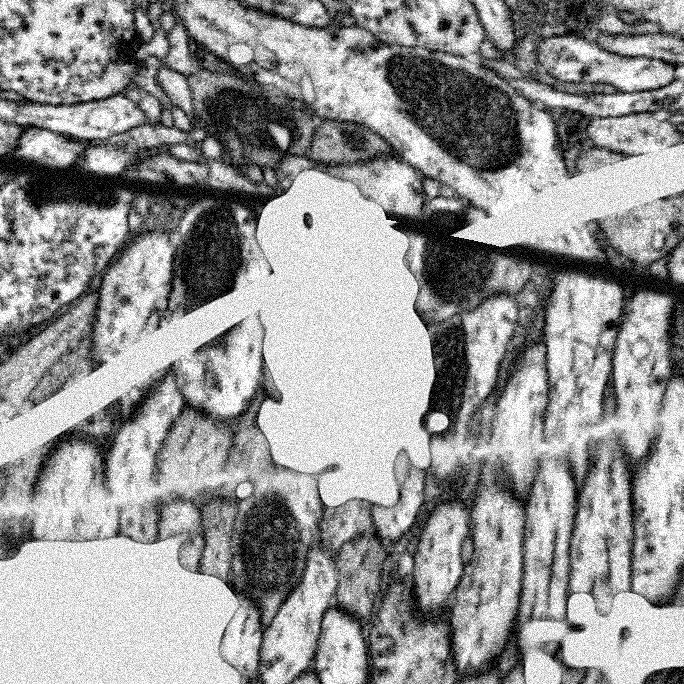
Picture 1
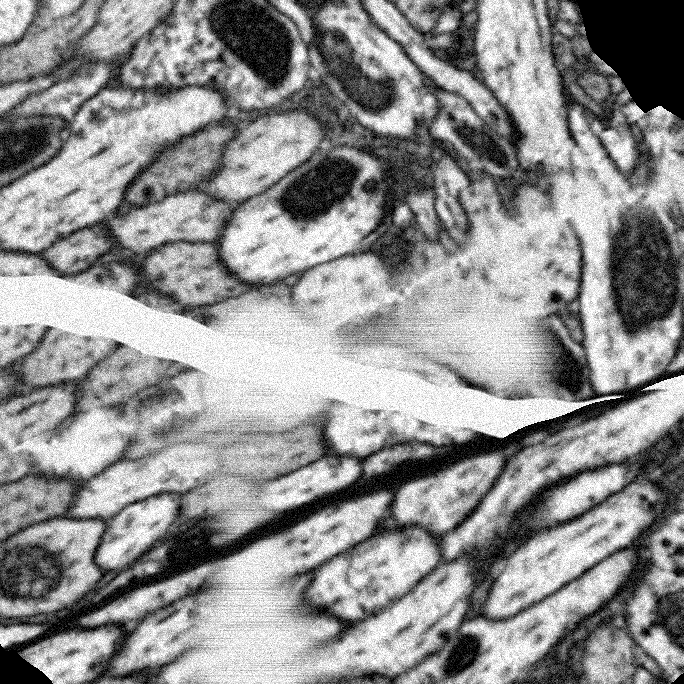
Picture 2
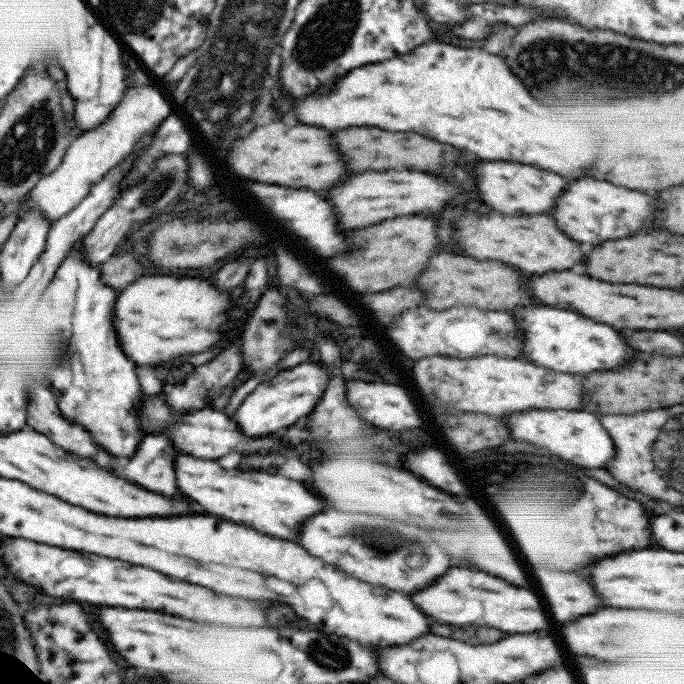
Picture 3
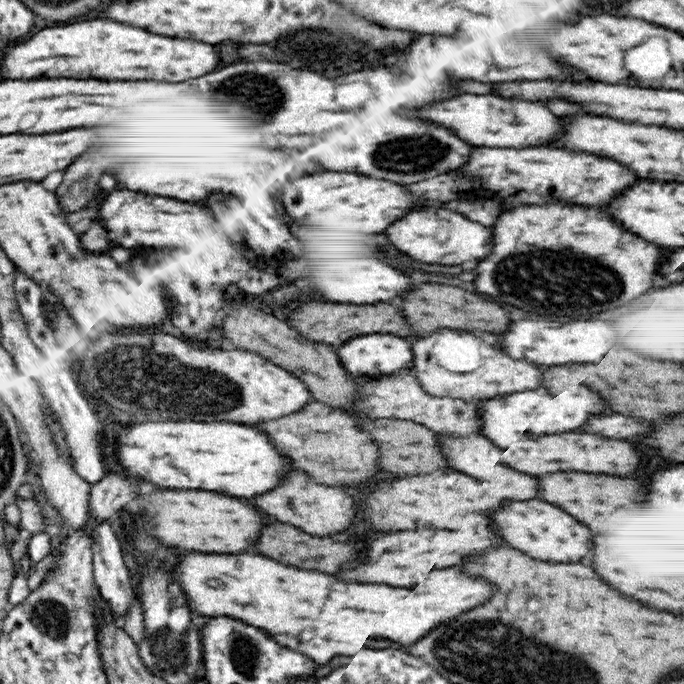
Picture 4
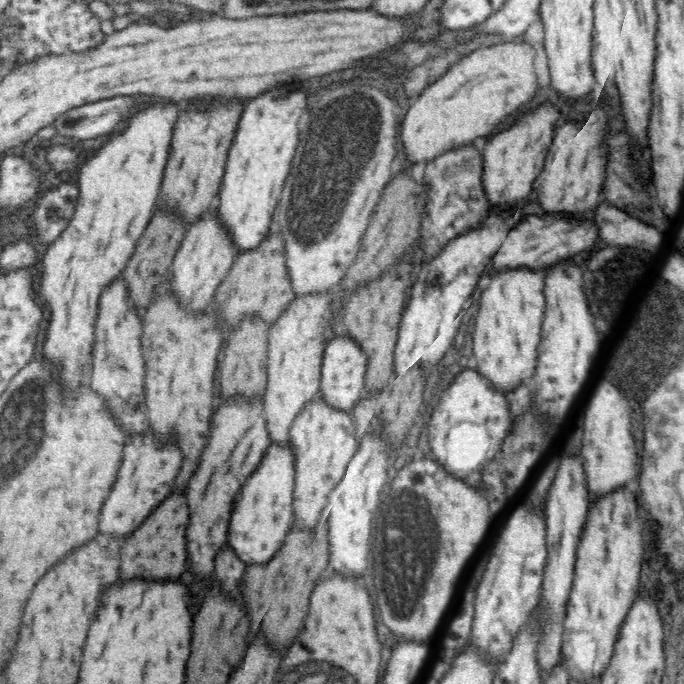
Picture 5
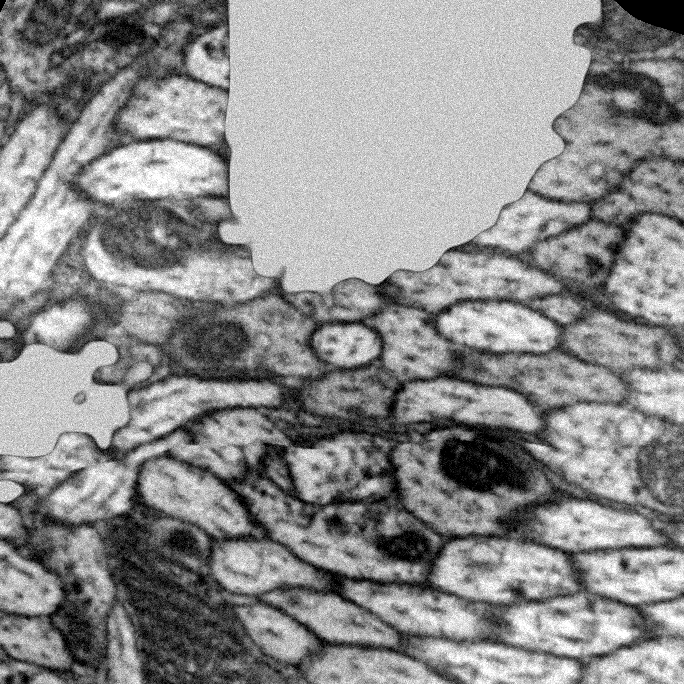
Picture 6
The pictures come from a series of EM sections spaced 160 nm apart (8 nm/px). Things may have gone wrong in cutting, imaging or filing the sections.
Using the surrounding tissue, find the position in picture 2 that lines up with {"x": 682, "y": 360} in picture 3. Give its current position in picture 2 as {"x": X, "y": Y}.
{"x": 28, "y": 470}

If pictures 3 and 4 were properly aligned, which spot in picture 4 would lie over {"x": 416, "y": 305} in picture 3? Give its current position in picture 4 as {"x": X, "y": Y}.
{"x": 415, "y": 422}

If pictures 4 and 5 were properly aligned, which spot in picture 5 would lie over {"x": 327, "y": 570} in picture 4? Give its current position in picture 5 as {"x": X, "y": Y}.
{"x": 120, "y": 319}

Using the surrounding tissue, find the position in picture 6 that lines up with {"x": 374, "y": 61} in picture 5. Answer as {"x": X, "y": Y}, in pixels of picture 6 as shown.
{"x": 78, "y": 231}

